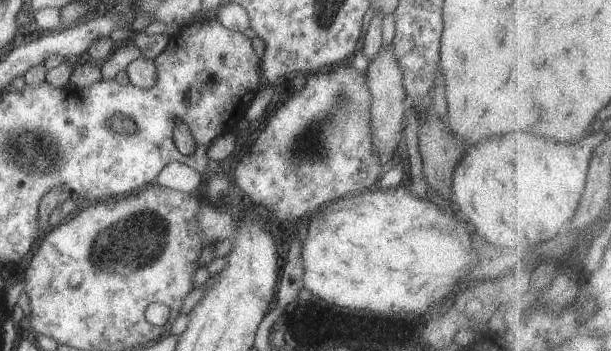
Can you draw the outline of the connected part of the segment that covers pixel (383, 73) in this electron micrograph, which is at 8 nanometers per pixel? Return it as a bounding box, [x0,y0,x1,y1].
[367,46,410,160]

